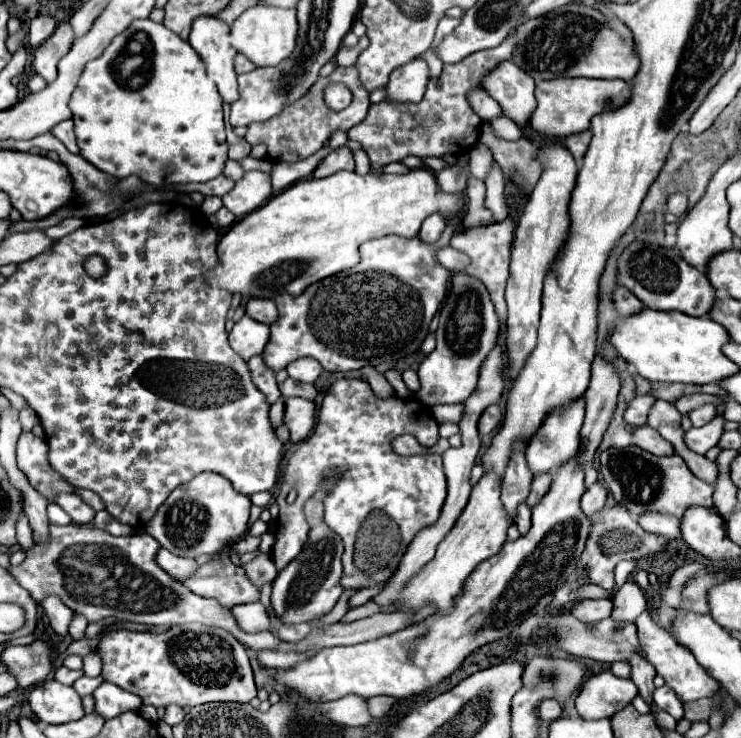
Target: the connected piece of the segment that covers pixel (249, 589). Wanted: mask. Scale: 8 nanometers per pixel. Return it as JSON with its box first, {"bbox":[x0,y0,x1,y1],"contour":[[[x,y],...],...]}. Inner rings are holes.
{"bbox":[179,547,259,609],"contour":[[[229,547],[217,553],[211,563],[199,567],[191,577],[179,579],[179,583],[201,597],[217,599],[227,609],[259,599],[259,591],[247,579],[243,567],[237,567],[229,559]]]}

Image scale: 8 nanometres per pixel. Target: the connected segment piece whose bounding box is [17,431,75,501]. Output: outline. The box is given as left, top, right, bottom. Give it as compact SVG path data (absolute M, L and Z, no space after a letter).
M23 431L17 441L17 465L27 475L29 483L41 491L49 501L57 493L73 493L75 487L67 485L61 475L57 475L47 461L47 443L45 439Z

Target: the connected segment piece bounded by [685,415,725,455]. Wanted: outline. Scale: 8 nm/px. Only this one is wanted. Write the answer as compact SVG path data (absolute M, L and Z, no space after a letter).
M715 415L707 425L703 425L701 429L695 429L691 427L687 433L685 433L685 443L695 451L695 453L701 453L705 455L711 447L715 447L723 435L723 425L725 425L725 419L723 415Z

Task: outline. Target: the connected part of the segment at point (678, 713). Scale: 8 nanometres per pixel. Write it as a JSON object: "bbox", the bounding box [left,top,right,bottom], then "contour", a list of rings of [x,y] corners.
{"bbox":[653,685,684,721],"contour":[[[667,685],[657,688],[653,695],[654,703],[672,715],[677,721],[684,717],[683,703]]]}

